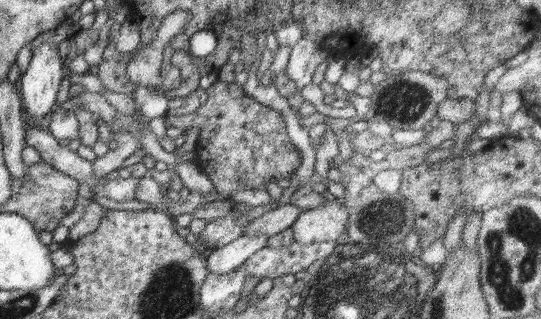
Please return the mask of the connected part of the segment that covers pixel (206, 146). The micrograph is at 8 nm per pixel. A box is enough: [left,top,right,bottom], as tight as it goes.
[164,82,302,198]

